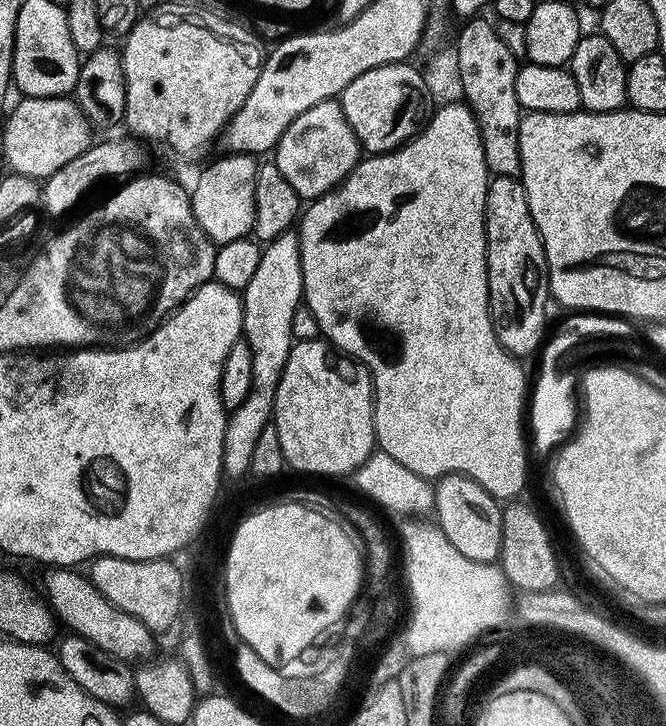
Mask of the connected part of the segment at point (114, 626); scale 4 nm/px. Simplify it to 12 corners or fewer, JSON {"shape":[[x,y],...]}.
{"shape":[[49,567],[42,595],[67,631],[125,662],[157,637],[87,575]]}

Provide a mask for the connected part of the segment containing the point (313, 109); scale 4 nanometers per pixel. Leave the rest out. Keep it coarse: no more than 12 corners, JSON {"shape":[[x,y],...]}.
{"shape":[[335,99],[298,114],[274,149],[308,202],[356,167],[361,146]]}

